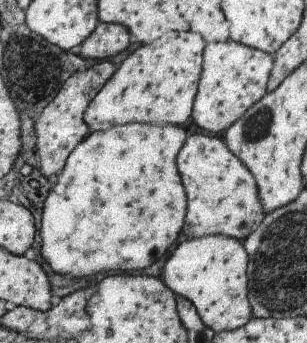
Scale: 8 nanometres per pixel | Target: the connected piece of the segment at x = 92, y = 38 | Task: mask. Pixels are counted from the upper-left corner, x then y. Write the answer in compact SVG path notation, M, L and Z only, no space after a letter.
M102 22L94 29L80 47L80 55L83 58L100 61L106 57L112 57L117 53L122 53L124 49L130 47L130 33L122 25L116 23Z

